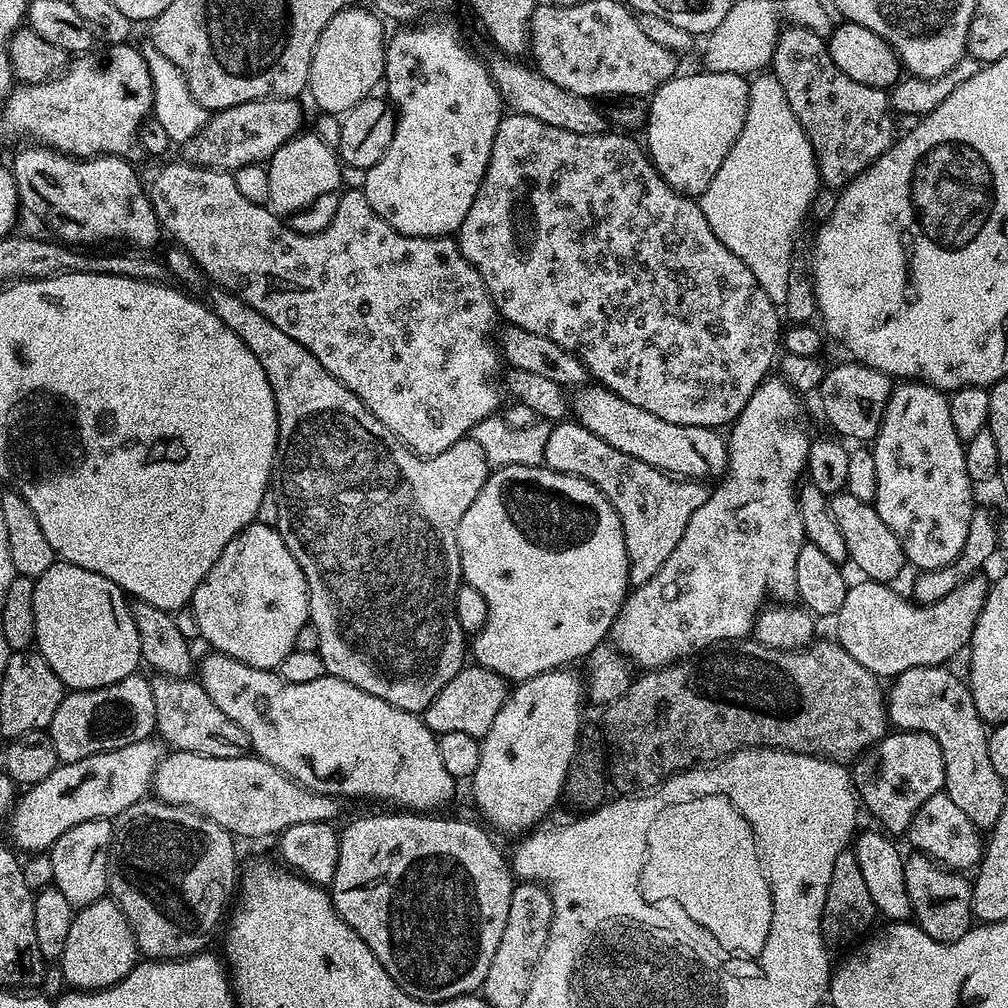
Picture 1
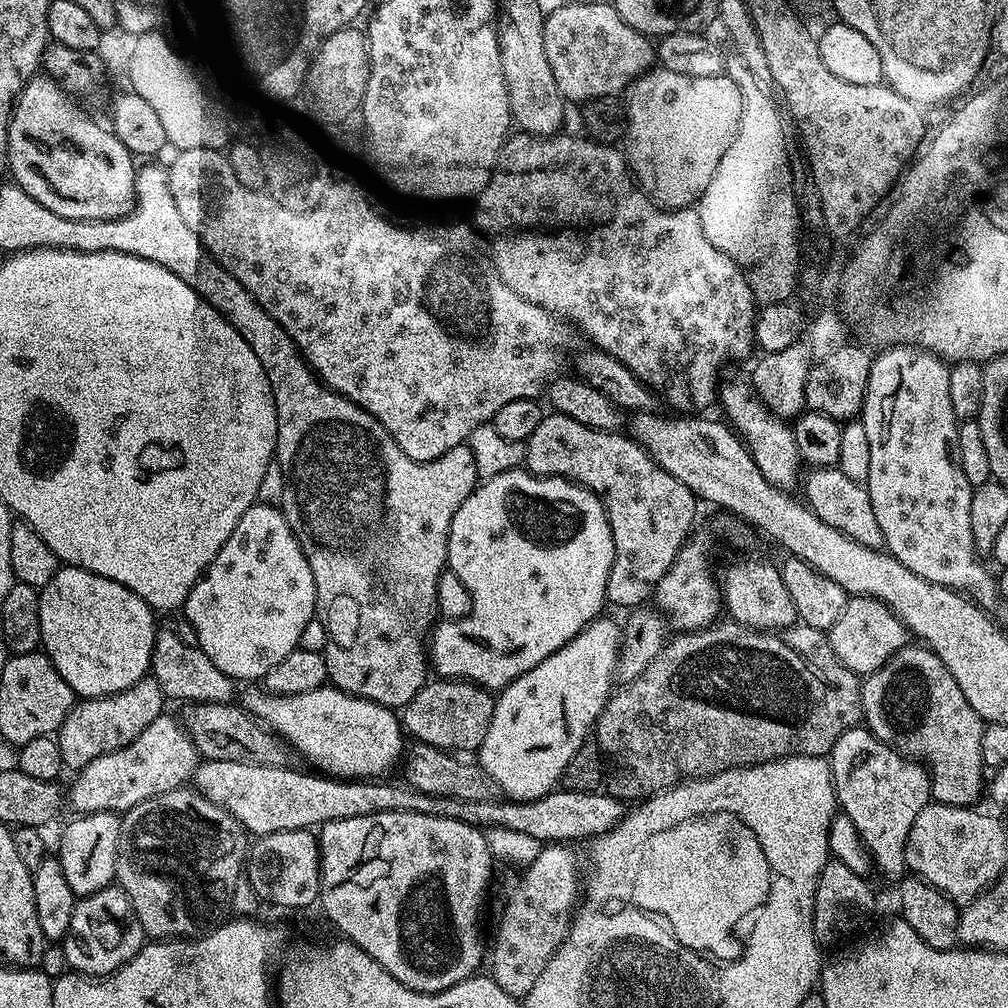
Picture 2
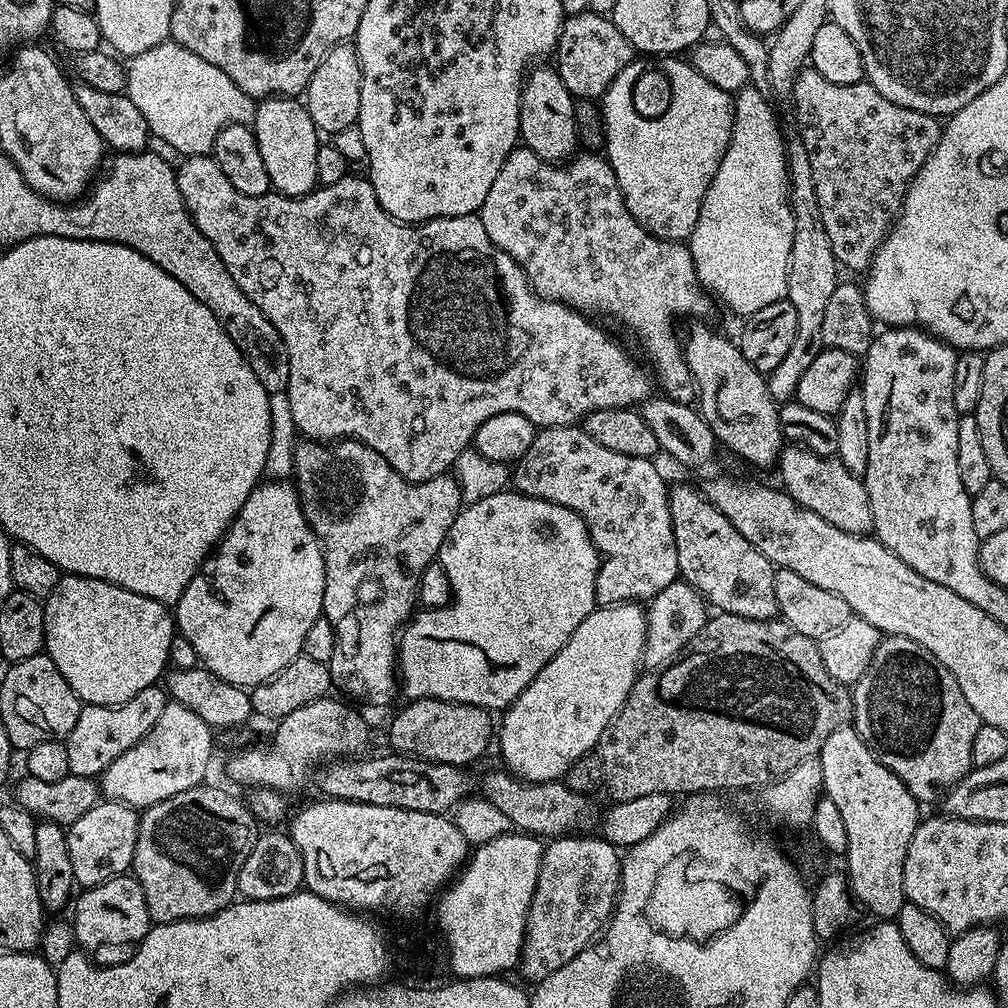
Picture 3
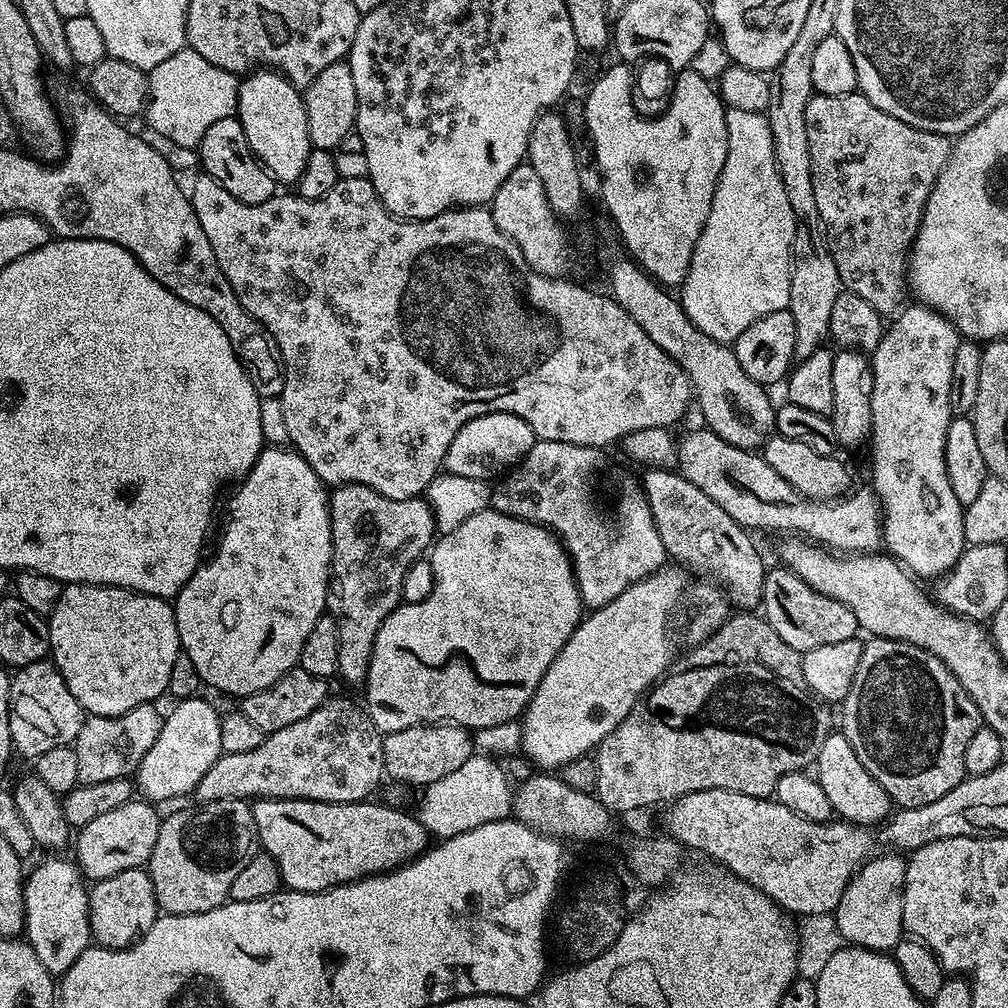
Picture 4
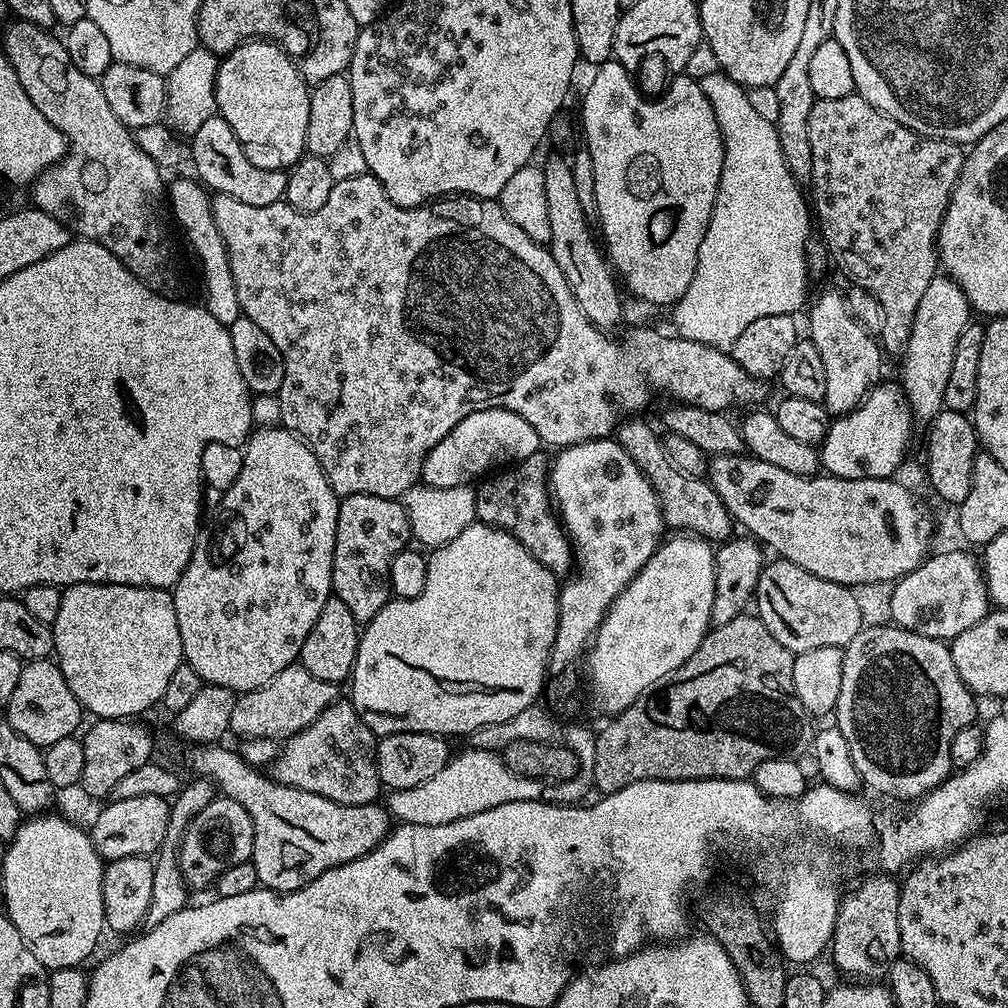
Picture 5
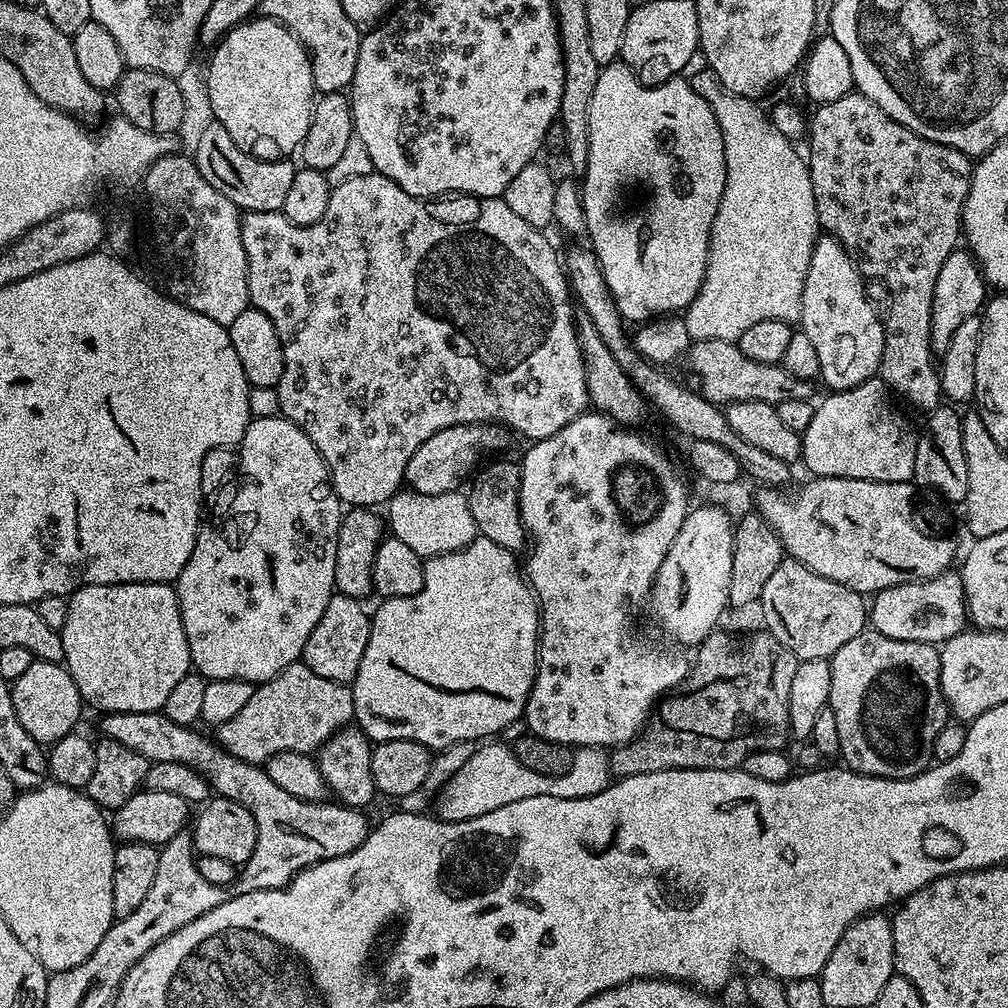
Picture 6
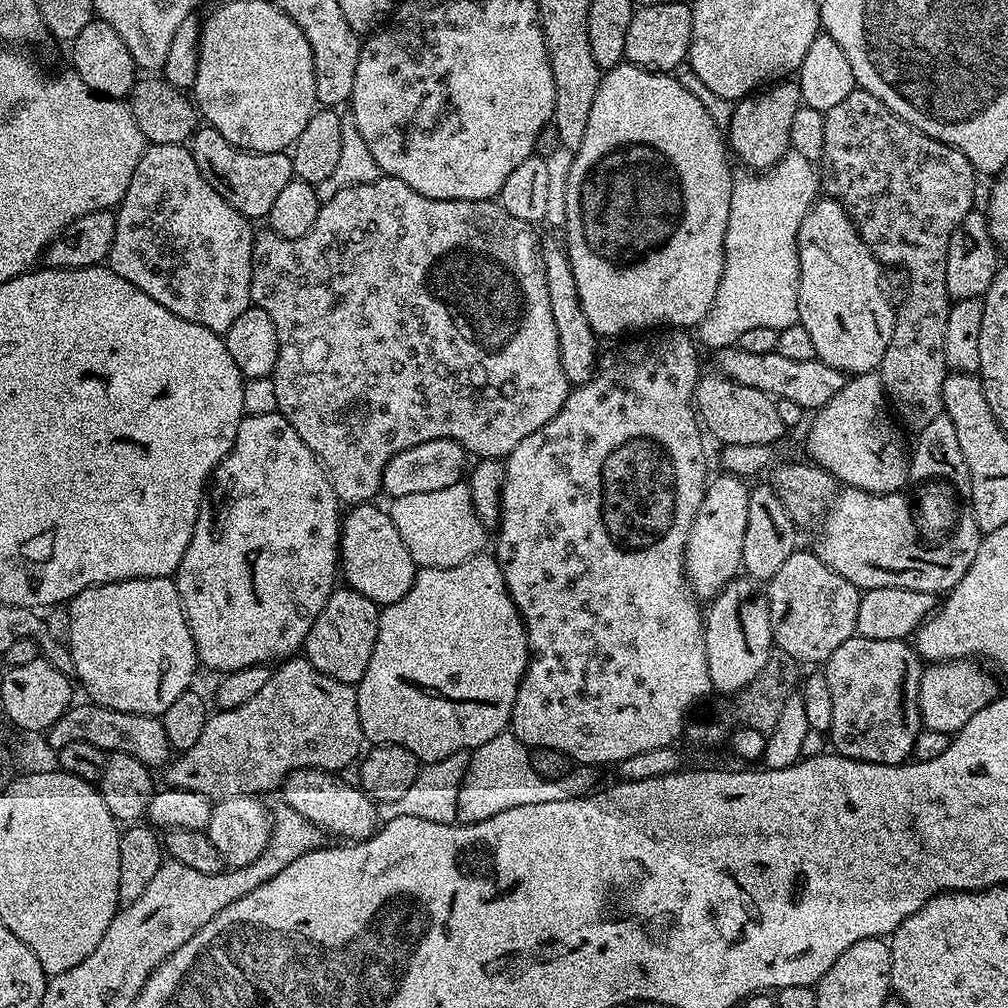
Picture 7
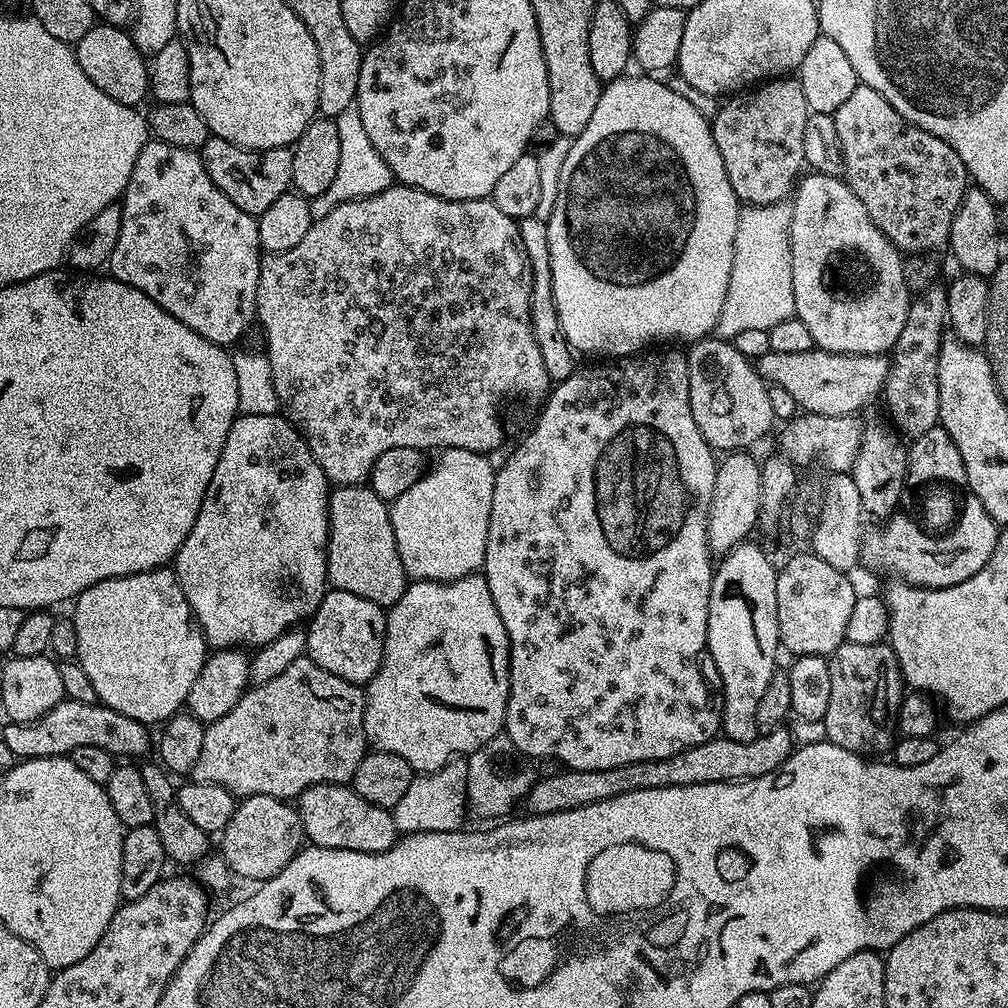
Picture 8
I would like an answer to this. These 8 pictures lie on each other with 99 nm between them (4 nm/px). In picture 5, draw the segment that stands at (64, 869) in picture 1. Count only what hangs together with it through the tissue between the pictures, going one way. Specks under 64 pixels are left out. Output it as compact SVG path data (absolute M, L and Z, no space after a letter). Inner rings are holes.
M147 796L146 798L122 798L112 800L96 816L90 827L92 845L98 850L101 860L117 860L131 856L147 856L159 853L166 828L169 801L163 796Z

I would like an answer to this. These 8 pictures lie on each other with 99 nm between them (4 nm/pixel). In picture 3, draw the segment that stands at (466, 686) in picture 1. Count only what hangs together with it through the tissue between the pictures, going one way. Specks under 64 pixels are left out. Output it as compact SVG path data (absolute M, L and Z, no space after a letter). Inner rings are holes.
M413 700L410 703L406 704L406 708L402 709L400 713L397 714L396 717L392 720L392 729L388 732L388 740L390 743L393 744L393 749L402 750L398 748L421 748L424 752L429 752L430 755L433 756L432 760L442 763L442 764L453 764L459 766L469 766L468 764L472 764L475 762L476 759L479 758L480 755L483 754L484 751L488 748L488 743L493 743L494 740L494 720L492 724L492 720L487 711L483 708L475 708L472 704L461 704L459 702L449 702L446 700Z

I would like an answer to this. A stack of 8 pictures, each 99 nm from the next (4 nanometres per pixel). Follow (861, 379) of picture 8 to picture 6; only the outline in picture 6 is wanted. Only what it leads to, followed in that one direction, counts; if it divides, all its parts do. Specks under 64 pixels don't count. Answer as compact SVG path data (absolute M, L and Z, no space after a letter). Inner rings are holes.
M698 340L689 347L686 361L692 367L694 375L700 379L698 391L711 404L727 406L738 402L766 402L767 404L781 404L790 402L790 398L812 400L813 385L807 380L794 378L780 364L754 362L754 358L746 358L742 354L739 343L731 340Z

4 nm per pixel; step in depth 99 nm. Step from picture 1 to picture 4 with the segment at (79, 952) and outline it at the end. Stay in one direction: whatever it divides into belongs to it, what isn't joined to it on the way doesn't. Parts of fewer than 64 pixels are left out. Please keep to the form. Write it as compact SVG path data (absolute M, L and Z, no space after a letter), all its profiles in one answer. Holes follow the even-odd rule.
M144 868L122 870L122 874L114 874L105 880L97 880L91 885L88 893L88 917L92 927L93 941L101 948L131 948L141 936L154 926L158 915L158 905L154 894L154 882L150 882Z

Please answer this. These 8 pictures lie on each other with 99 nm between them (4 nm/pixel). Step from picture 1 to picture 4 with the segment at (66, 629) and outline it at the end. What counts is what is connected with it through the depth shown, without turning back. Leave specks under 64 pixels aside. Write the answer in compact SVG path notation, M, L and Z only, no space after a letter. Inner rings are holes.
M64 584L62 594L58 598L58 606L47 617L50 630L50 659L62 674L66 686L70 686L70 694L78 698L88 716L117 716L126 714L126 710L134 710L134 706L151 704L159 701L159 696L168 688L172 680L172 671L176 668L176 659L181 659L182 649L176 625L176 609L163 596L147 596L141 592L131 592L125 588L108 588L105 584Z

